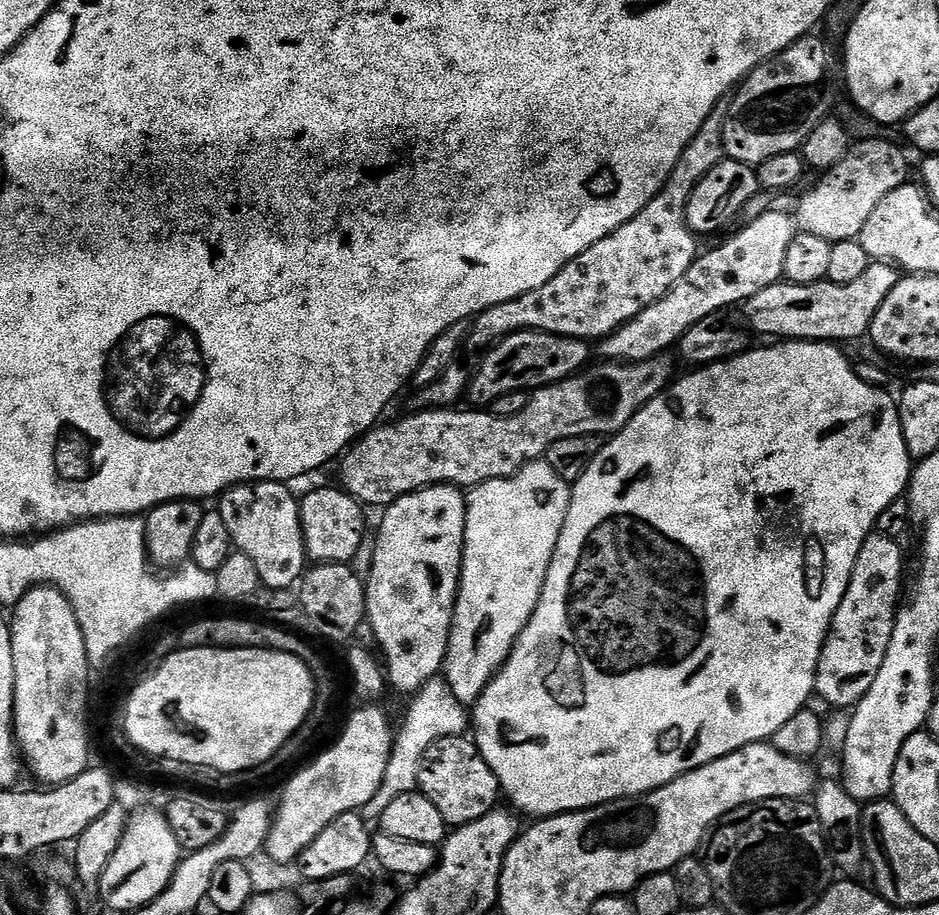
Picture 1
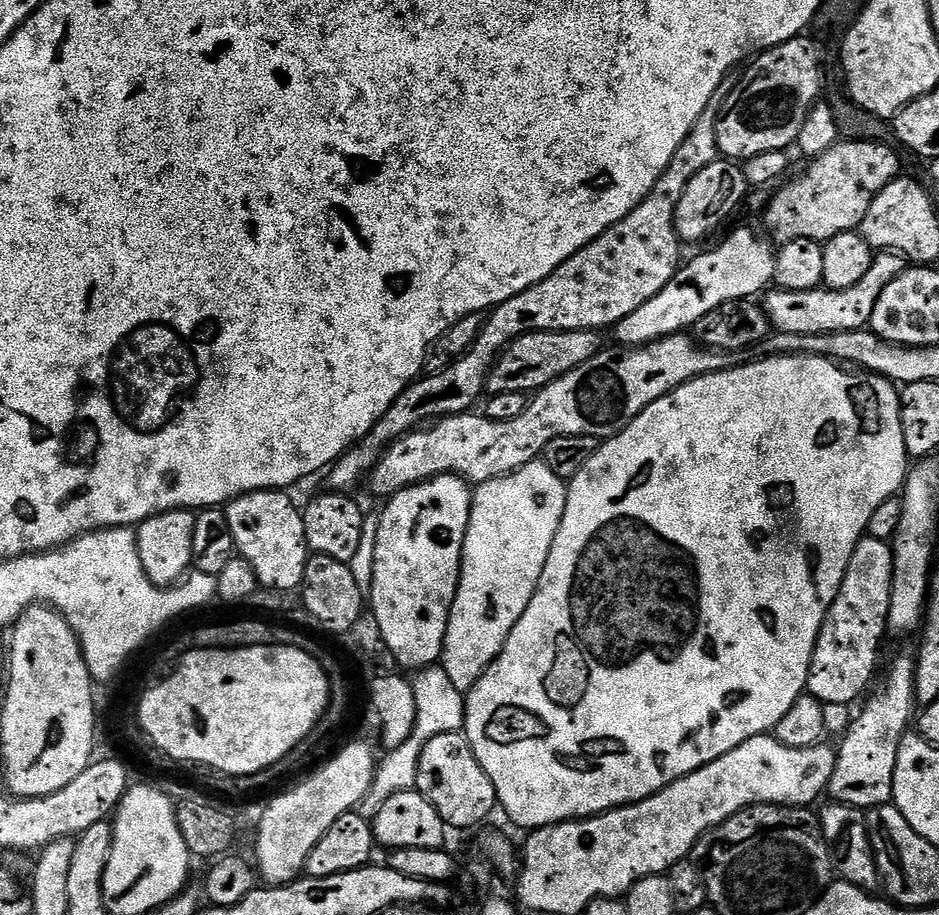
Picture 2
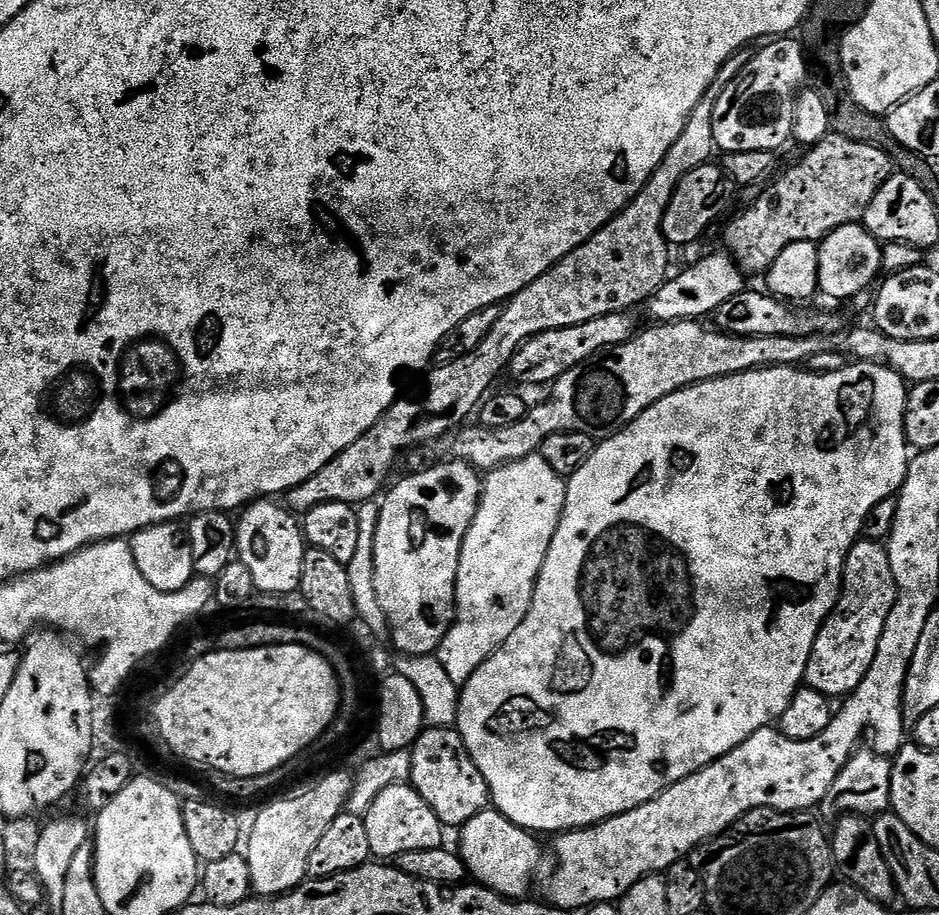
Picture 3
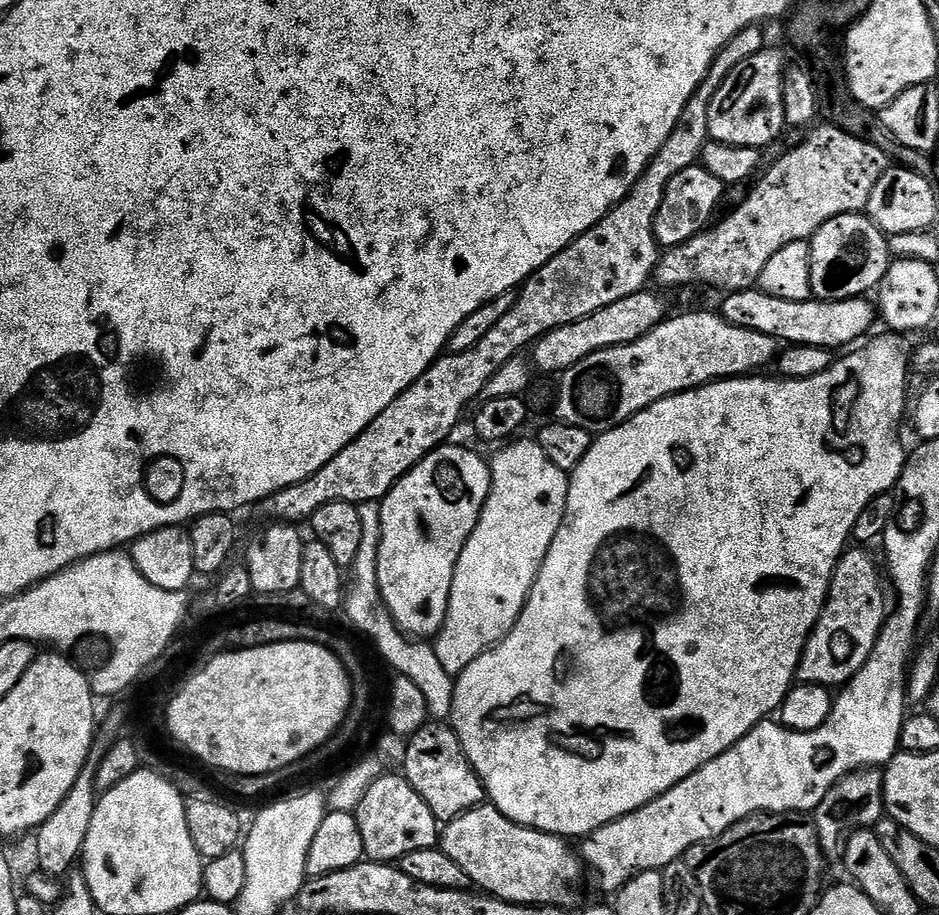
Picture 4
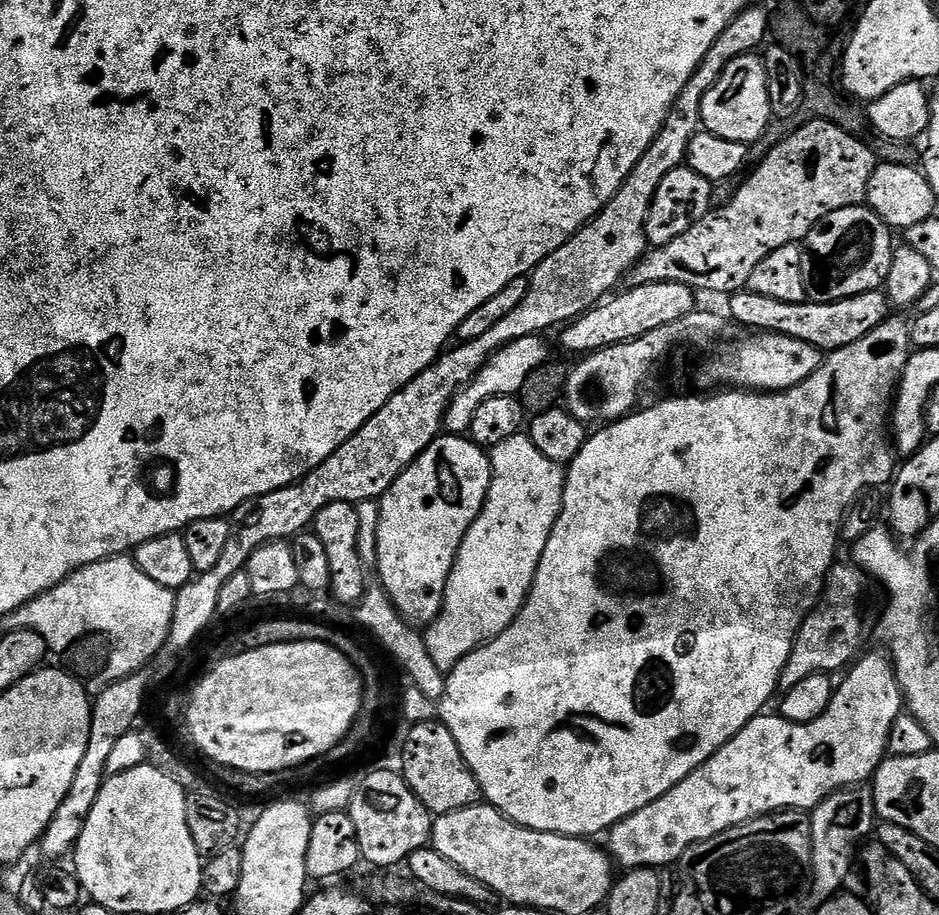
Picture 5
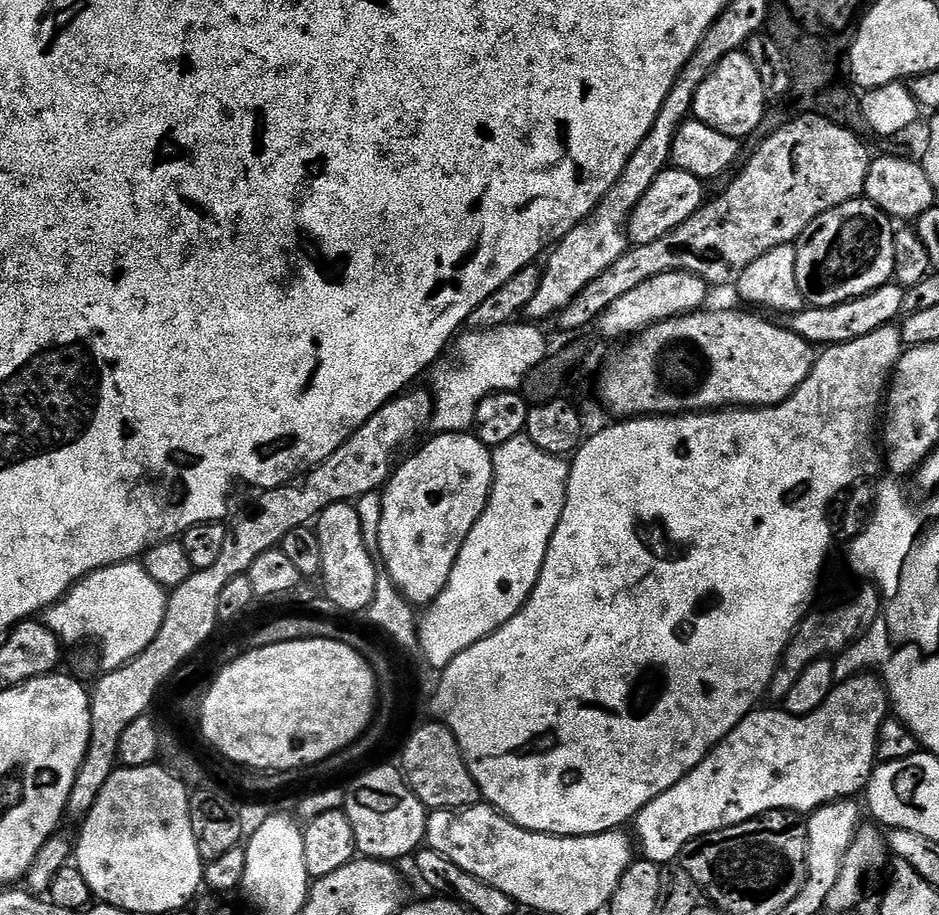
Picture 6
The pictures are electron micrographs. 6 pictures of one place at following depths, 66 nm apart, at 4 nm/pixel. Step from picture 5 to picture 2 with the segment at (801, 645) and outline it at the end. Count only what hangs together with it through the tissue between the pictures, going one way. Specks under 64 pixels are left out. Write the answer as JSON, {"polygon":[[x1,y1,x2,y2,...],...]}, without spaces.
{"polygon":[[865,534,858,546,854,546,850,566,846,566,844,581,836,601,826,614,818,642,814,646,807,691,817,696,821,704,852,704,873,687,872,679,880,664,880,647,888,632,893,578,891,543]]}

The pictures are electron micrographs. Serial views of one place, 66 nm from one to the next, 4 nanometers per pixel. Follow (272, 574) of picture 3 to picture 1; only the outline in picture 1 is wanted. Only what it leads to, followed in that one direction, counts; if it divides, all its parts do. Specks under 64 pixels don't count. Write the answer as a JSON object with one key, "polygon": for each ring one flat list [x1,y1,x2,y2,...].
{"polygon":[[257,480,228,489,218,500,218,511,230,530,235,551,252,559,265,588,291,589,299,585,309,563,304,549,300,500,288,488,291,487,279,480]]}

